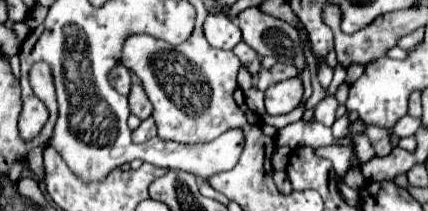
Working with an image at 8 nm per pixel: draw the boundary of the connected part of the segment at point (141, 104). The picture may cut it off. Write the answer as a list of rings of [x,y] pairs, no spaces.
[[[131,85],[131,93],[129,93],[129,107],[131,113],[137,115],[139,119],[147,119],[153,111],[153,105],[149,101],[149,97],[145,95],[145,89],[141,85]]]

